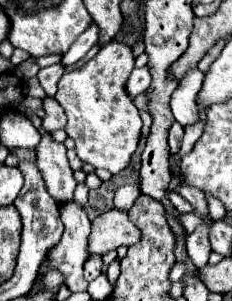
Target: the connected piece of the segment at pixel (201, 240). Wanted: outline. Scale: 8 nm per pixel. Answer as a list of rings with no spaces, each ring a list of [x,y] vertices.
[[[200,225],[194,233],[188,235],[186,239],[186,249],[188,249],[188,257],[192,259],[194,267],[196,269],[202,269],[206,267],[208,263],[208,257],[212,253],[212,247],[210,247],[210,239],[208,239],[210,231],[206,225]]]

